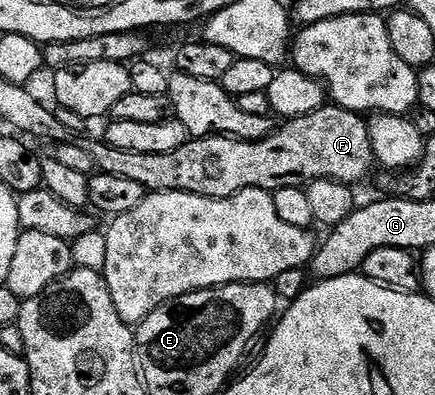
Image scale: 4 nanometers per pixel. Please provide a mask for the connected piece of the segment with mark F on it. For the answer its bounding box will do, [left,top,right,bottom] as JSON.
[87,104,375,198]

